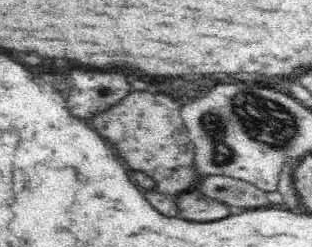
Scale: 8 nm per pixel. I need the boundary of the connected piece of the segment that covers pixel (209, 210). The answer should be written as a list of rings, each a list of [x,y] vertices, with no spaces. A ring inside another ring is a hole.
[[[198,189],[181,193],[175,199],[179,207],[179,217],[187,221],[219,221],[229,215],[229,207],[223,203],[217,203],[210,197],[203,195]]]

